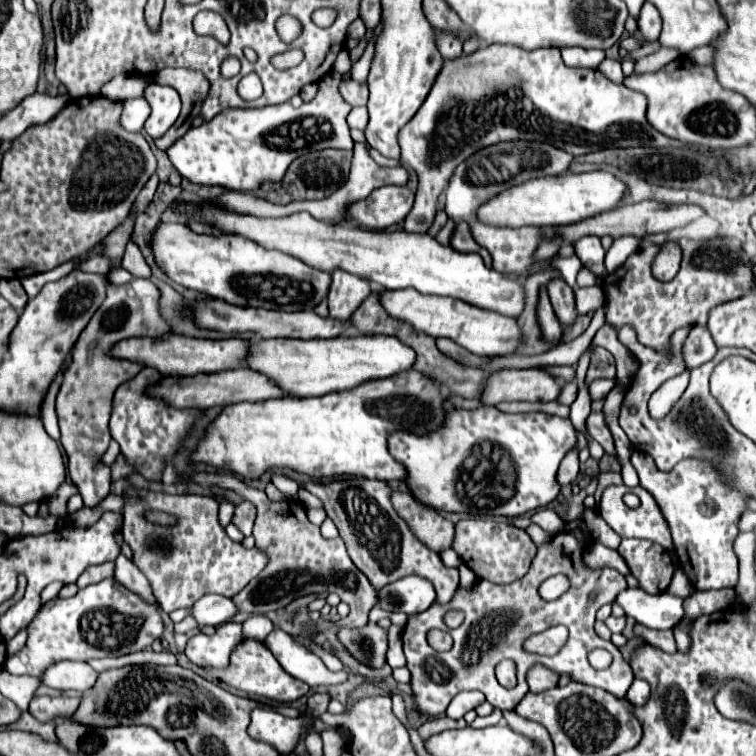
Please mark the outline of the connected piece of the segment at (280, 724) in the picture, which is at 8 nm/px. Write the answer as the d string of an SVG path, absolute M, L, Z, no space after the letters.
M256 707L252 711L252 723L248 727L248 733L258 741L270 743L274 749L278 749L278 753L290 755L296 749L300 737L304 735L304 727L310 721L312 717L308 715L290 719L276 711Z

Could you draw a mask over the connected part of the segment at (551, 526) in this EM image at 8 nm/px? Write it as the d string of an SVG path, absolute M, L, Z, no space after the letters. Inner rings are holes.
M540 509L532 515L532 523L540 525L546 533L550 535L558 535L560 531L564 531L564 521L560 521L558 513L554 509Z

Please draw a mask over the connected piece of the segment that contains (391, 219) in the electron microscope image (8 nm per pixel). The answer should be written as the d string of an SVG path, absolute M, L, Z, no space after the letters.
M386 185L374 189L366 201L352 205L350 217L368 229L388 229L406 219L414 203L414 193L408 187Z

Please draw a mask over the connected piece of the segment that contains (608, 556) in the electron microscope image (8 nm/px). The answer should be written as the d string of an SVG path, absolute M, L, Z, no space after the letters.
M594 543L590 551L586 551L586 563L588 565L596 565L596 567L614 568L622 575L630 574L626 561L622 559L622 555L618 551L612 551L608 547L604 547L602 543Z

